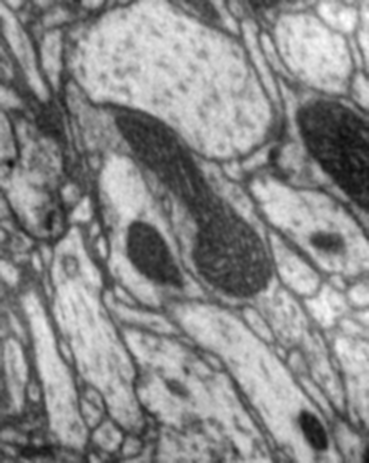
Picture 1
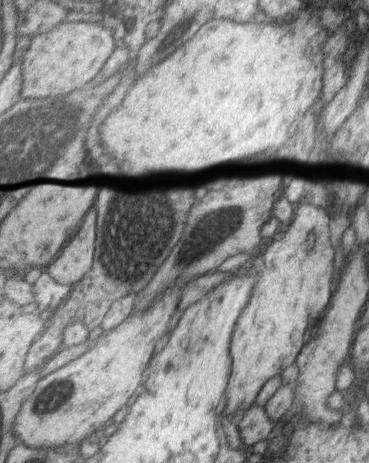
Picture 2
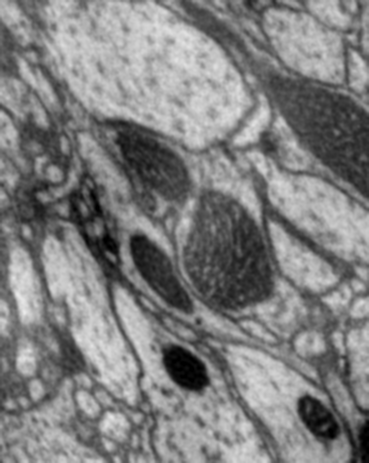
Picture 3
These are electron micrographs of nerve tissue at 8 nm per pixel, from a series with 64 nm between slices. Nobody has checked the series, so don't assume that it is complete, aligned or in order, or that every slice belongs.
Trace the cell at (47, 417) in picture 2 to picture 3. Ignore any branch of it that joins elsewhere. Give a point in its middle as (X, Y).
(308, 435)

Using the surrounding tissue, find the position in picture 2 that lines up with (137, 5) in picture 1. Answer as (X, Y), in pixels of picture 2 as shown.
(234, 30)

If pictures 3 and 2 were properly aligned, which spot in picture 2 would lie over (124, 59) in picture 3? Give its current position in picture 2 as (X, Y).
(234, 88)

